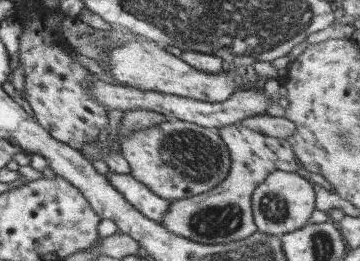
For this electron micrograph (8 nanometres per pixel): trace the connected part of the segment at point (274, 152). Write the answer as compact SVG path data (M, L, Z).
M240 124L218 129L218 137L224 142L230 156L228 175L215 188L207 192L171 201L162 214L160 224L166 230L198 244L218 245L247 238L257 231L250 208L250 196L274 170L295 173L297 160L284 139L257 134Z

